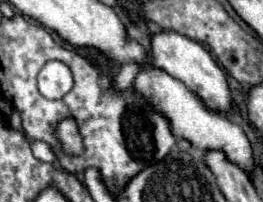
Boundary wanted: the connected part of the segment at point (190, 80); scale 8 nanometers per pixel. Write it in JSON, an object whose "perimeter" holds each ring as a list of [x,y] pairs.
{"perimeter":[[[174,31],[158,33],[152,37],[152,55],[154,55],[154,59],[152,59],[154,67],[160,67],[174,79],[182,81],[194,95],[198,95],[198,99],[208,109],[218,111],[218,113],[228,113],[232,109],[232,91],[228,87],[226,73],[200,43],[188,39],[180,33],[174,33]]]}

